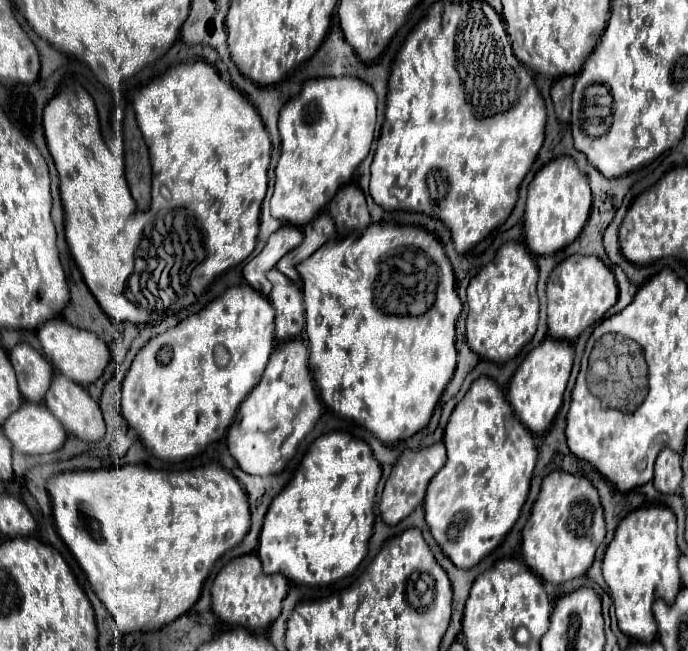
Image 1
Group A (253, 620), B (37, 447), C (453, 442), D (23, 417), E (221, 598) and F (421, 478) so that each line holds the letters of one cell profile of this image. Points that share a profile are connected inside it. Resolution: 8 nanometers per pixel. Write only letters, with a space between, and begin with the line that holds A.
A E
B D
C
F

